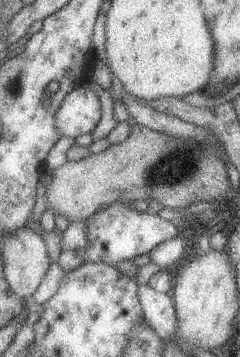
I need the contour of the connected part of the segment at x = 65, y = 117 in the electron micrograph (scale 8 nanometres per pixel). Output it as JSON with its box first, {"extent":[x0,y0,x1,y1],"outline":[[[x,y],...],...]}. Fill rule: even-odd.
{"extent":[57,86,102,135],"outline":[[[82,86],[71,92],[58,113],[57,125],[63,135],[90,134],[102,122],[102,98],[94,88]]]}

